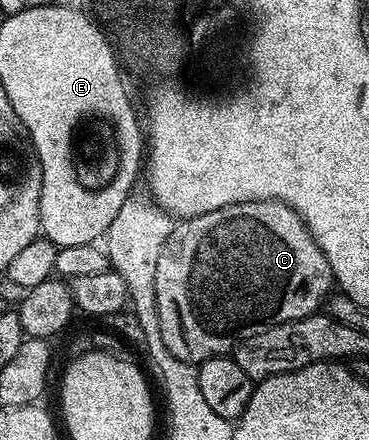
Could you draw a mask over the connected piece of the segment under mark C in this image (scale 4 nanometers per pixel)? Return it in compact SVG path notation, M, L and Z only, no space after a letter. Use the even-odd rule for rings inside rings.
M257 200L256 202L240 202L232 206L224 206L220 210L212 210L208 214L179 219L173 225L169 238L164 242L156 267L156 307L159 310L160 334L164 337L164 346L168 346L168 350L172 354L176 354L176 358L197 366L203 360L212 359L213 356L233 353L241 341L248 339L255 332L315 315L321 309L318 307L321 304L323 307L327 303L334 287L334 274L328 266L328 258L324 258L320 246L312 238L304 221L296 214L296 210L292 210L279 200Z

